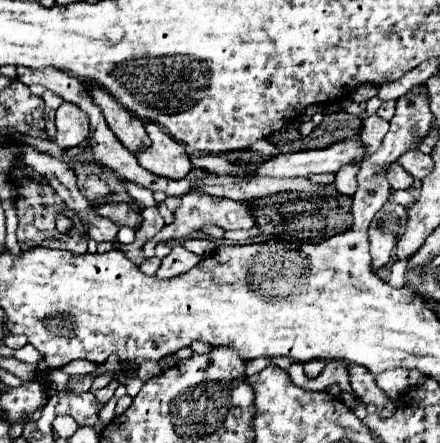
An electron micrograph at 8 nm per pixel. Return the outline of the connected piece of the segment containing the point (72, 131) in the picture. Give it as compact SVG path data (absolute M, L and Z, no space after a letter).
M63 103L57 109L57 135L55 135L55 143L61 149L69 149L69 147L77 147L83 139L87 139L89 135L89 117L85 111L81 111L77 105L73 103Z

